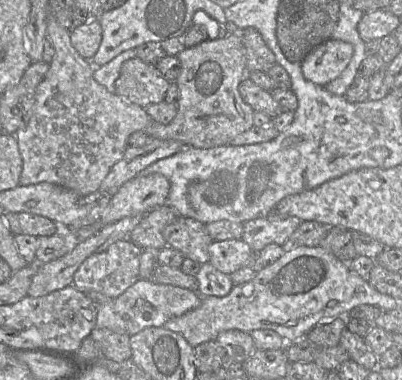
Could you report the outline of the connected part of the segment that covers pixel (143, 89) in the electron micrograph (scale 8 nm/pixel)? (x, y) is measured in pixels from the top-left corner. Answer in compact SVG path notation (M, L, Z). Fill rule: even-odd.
M134 57L123 63L115 81L115 94L147 108L164 101L169 86L170 81L159 72L156 65Z

